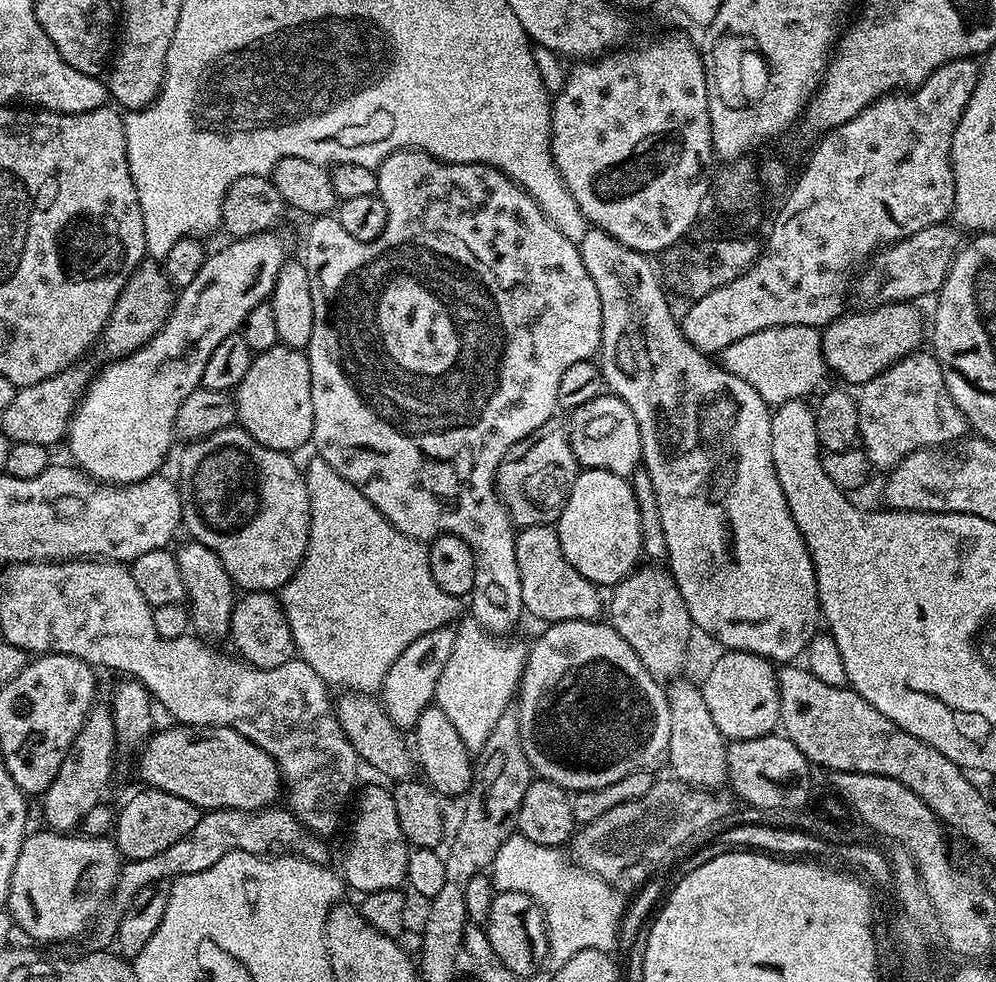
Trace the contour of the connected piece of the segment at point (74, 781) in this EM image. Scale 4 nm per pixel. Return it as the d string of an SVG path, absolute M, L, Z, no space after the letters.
M97 703L88 711L78 738L70 746L54 782L42 794L44 800L44 820L53 832L71 833L84 823L86 814L94 810L96 804L105 799L104 791L108 788L108 779L112 776L112 759L117 759L116 735L111 707L107 703Z

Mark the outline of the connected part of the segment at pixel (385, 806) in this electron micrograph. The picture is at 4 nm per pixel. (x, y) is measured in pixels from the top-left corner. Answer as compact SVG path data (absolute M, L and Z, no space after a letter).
M368 784L359 789L354 800L356 817L352 820L352 837L344 852L342 879L349 889L357 894L400 888L408 879L406 862L410 845L398 826L398 813L394 811L391 791L380 784Z

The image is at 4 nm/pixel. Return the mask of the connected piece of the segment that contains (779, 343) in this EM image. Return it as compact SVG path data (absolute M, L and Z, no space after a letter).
M778 326L746 334L746 338L738 338L738 342L726 346L718 360L730 374L742 378L742 382L750 382L770 406L793 399L792 380L800 383L802 391L812 392L826 373L821 333L810 326Z

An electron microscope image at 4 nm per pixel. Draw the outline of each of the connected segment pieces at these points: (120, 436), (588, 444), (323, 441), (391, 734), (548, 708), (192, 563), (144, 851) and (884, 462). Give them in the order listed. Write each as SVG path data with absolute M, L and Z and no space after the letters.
M275 231L263 232L257 236L242 236L233 239L232 244L225 246L221 252L207 257L194 277L190 286L179 289L172 305L170 318L138 350L129 356L121 356L108 362L100 373L91 377L84 397L76 405L76 412L68 424L66 445L73 456L75 467L81 472L99 480L102 484L133 484L157 475L172 448L178 406L190 398L196 388L201 387L202 370L206 370L206 362L210 362L210 354L222 346L230 334L240 332L244 326L246 314L254 310L254 306L265 303L271 297L274 286L278 282L278 274L289 259L284 249L284 240L276 236Z
M611 394L595 396L590 402L571 409L570 416L572 421L569 419L566 424L568 441L581 469L606 470L628 478L641 467L644 459L642 434L638 434L638 421L622 398Z
M401 148L400 151L390 154L380 163L376 177L378 178L376 191L386 206L388 217L386 218L386 230L382 230L382 234L378 234L378 238L374 242L358 242L358 238L350 238L350 234L346 234L346 230L342 230L340 223L328 216L315 217L309 223L312 225L309 226L308 233L304 236L302 263L304 269L310 274L310 298L314 298L314 334L310 334L310 342L306 349L310 362L310 398L314 402L314 426L312 427L311 443L316 444L315 455L319 459L334 466L334 470L338 470L338 474L342 474L342 478L346 478L346 482L350 482L356 487L394 527L405 532L407 536L412 536L421 542L431 542L437 536L446 535L462 538L462 542L466 542L466 546L470 546L476 563L476 577L470 593L470 601L472 600L471 619L479 624L485 632L490 632L501 638L508 638L515 633L512 631L519 626L520 616L523 617L525 611L522 602L522 578L518 574L518 558L516 557L517 529L514 527L508 511L504 509L500 495L496 493L496 471L504 455L515 444L522 442L530 434L534 434L534 430L538 430L538 426L542 426L557 415L558 382L562 382L562 374L566 374L566 370L570 370L570 366L574 366L574 362L592 360L599 353L600 339L602 338L602 302L598 302L598 290L594 290L594 281L590 278L590 274L586 274L586 266L580 257L578 245L570 242L570 238L566 238L566 234L562 234L562 230L558 230L548 221L546 214L542 214L542 210L536 205L534 198L530 198L526 189L519 188L509 176L502 174L496 168L491 168L485 164L448 164L445 160L439 160L425 152L418 152L414 148Z
M341 691L334 700L336 717L357 757L376 772L389 776L392 782L407 780L414 772L414 752L404 741L405 733L397 728L384 712L384 705L375 695L366 692Z
M563 620L557 624L549 623L548 628L536 641L531 641L528 649L528 661L524 664L524 672L520 676L518 689L518 709L520 729L522 730L522 750L526 750L526 758L530 762L533 773L539 779L549 780L567 790L569 793L585 792L602 786L610 786L610 782L618 782L618 778L626 778L626 774L656 770L668 759L670 746L670 706L665 685L648 673L646 666L630 650L630 642L613 630L611 623L600 624L596 620Z
M191 538L185 541L180 549L175 549L174 555L178 562L178 570L182 574L191 627L195 635L205 641L216 642L212 640L225 639L228 636L232 607L238 599L238 589L233 584L226 566L222 566L218 554L214 554L214 550Z
M145 787L144 792L136 792L114 816L114 839L116 848L125 861L154 858L166 846L174 846L186 834L198 826L202 812L195 808L186 798L178 798L178 794L166 794L166 790Z
M928 350L903 356L870 382L859 385L856 409L860 415L858 440L873 469L891 470L911 452L944 446L940 444L948 444L969 431L968 420L950 398L942 370Z

